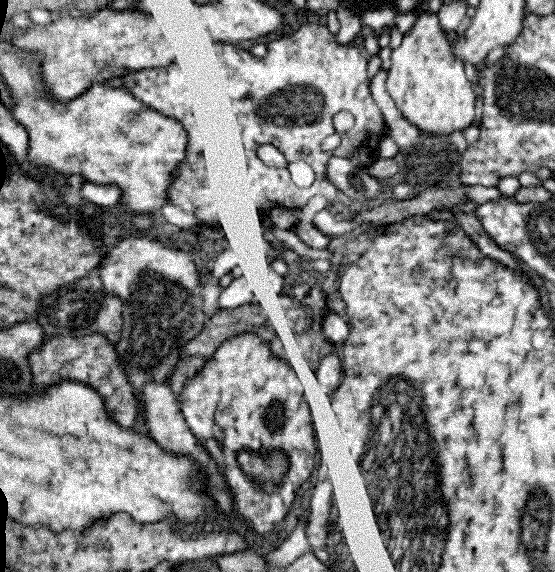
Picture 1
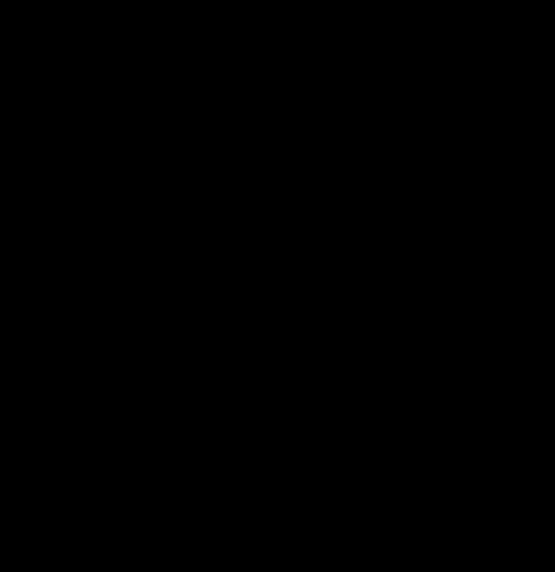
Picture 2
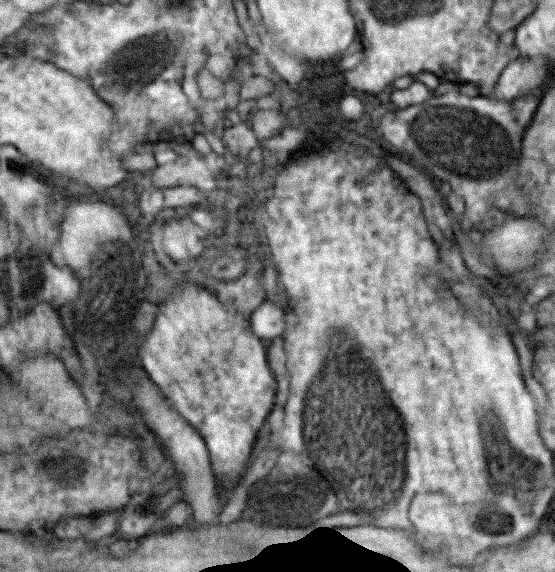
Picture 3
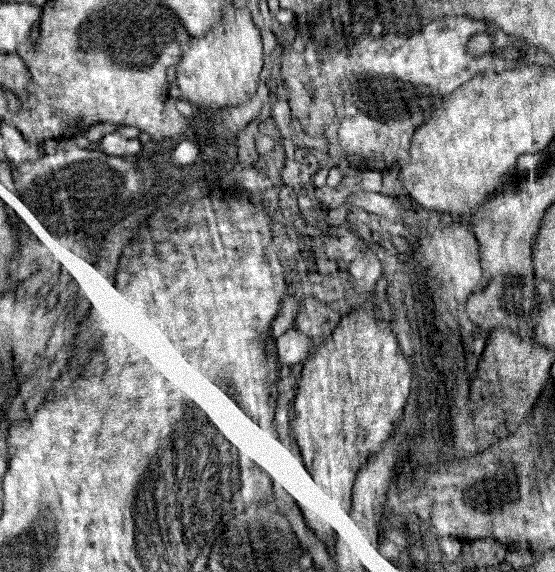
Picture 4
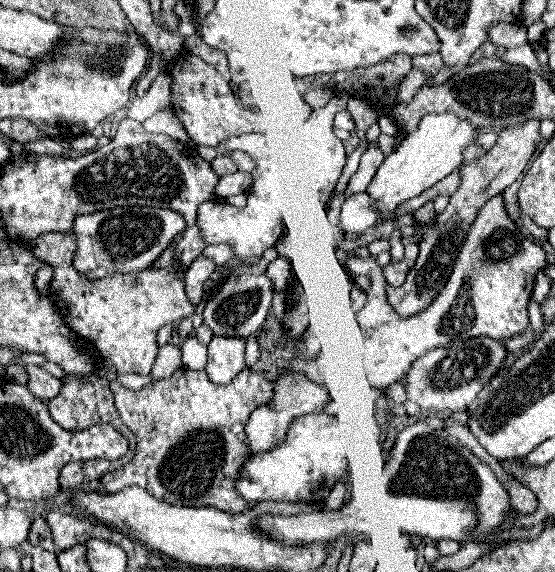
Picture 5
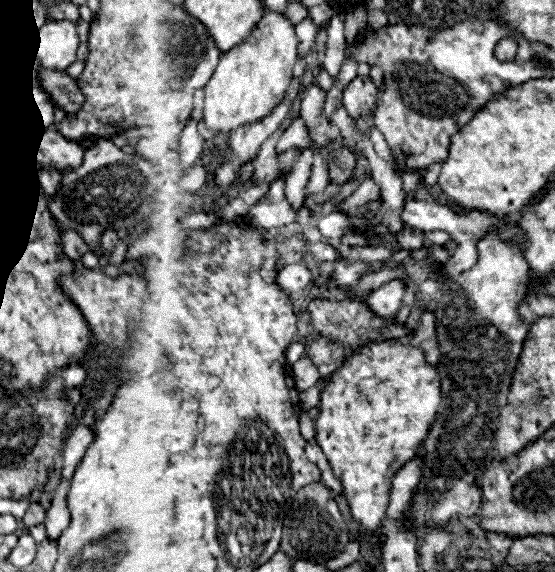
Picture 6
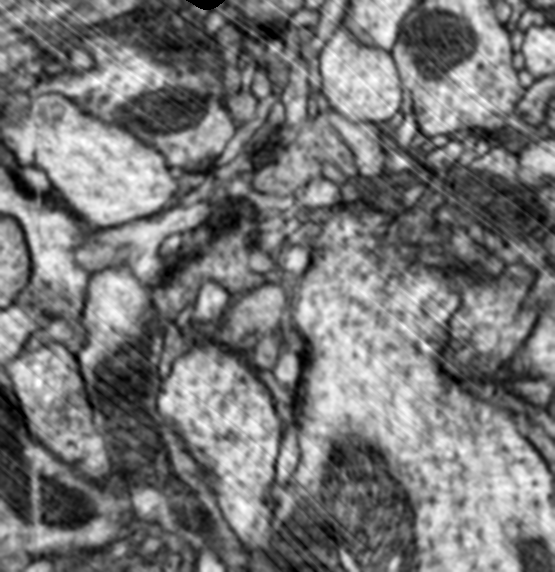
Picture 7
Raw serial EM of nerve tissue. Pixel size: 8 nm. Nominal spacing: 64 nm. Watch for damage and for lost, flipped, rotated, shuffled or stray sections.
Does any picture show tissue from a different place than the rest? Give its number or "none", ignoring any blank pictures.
5

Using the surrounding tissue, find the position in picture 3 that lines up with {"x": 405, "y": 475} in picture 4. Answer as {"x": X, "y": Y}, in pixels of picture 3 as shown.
{"x": 152, "y": 446}

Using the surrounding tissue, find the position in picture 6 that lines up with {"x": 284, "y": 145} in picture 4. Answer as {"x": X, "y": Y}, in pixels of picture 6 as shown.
{"x": 311, "y": 151}

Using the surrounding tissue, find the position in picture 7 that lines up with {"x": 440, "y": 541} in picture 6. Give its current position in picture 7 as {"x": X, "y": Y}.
{"x": 175, "y": 542}

